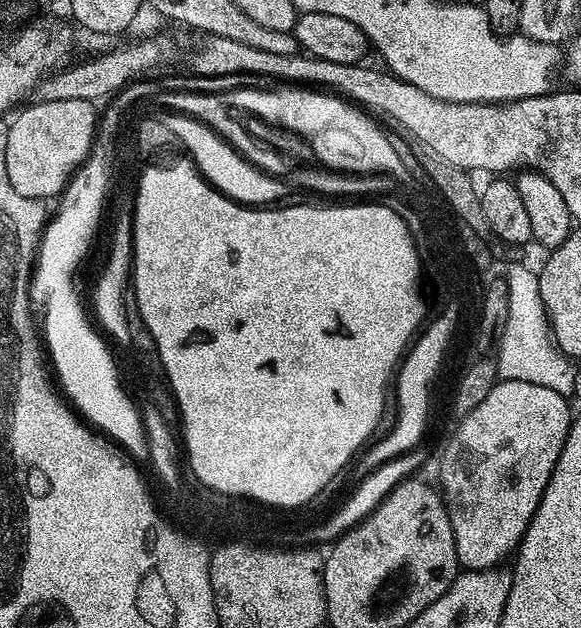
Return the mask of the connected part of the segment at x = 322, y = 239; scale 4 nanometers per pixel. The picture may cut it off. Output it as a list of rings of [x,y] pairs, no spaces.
[[[176,167],[176,168],[175,168],[175,170],[174,170],[174,171],[173,171],[173,169],[149,169],[149,168],[148,168],[148,169],[146,169],[146,181],[142,181],[142,201],[138,201],[138,266],[137,266],[137,267],[136,267],[136,268],[134,268],[134,270],[136,270],[136,272],[137,272],[137,273],[138,273],[138,301],[142,301],[142,313],[146,313],[146,321],[150,321],[150,329],[154,329],[154,337],[158,337],[158,345],[162,345],[162,357],[166,357],[166,369],[170,369],[170,377],[174,377],[174,389],[178,389],[178,401],[182,401],[182,413],[186,413],[186,433],[190,433],[190,453],[194,453],[194,469],[198,469],[198,473],[202,473],[202,477],[206,477],[206,481],[210,481],[210,485],[218,485],[218,489],[234,489],[234,493],[254,493],[254,497],[266,497],[266,501],[282,501],[282,502],[283,502],[283,503],[285,503],[285,505],[294,505],[294,501],[306,501],[306,497],[310,497],[310,493],[314,493],[314,489],[318,489],[318,485],[322,485],[322,481],[326,481],[326,477],[330,477],[330,472],[331,472],[331,471],[332,471],[332,470],[334,470],[334,469],[338,469],[338,465],[341,465],[341,463],[342,463],[342,461],[344,461],[344,460],[345,460],[345,459],[346,459],[346,457],[347,457],[347,454],[349,454],[349,453],[350,453],[350,449],[354,449],[354,445],[358,445],[358,441],[362,441],[362,437],[365,437],[365,435],[366,435],[366,433],[368,433],[368,432],[369,432],[369,431],[370,431],[370,425],[374,425],[374,417],[378,417],[378,405],[382,405],[382,381],[386,381],[386,373],[390,373],[390,365],[394,365],[394,357],[398,357],[398,349],[402,349],[402,341],[406,341],[406,337],[410,337],[410,329],[414,329],[414,321],[424,321],[424,311],[422,311],[422,293],[421,293],[421,291],[420,291],[420,290],[418,290],[418,269],[419,269],[419,271],[420,271],[420,262],[419,262],[419,256],[418,256],[418,249],[417,249],[417,247],[416,247],[416,245],[415,245],[415,244],[414,244],[414,240],[413,240],[413,238],[412,238],[412,237],[411,237],[411,235],[410,235],[410,233],[409,233],[409,229],[408,229],[408,227],[406,227],[406,226],[405,226],[405,223],[403,223],[403,221],[402,221],[402,220],[401,220],[401,218],[399,218],[399,217],[398,217],[398,215],[397,215],[397,214],[395,214],[395,213],[394,213],[394,212],[393,212],[393,210],[392,210],[392,209],[391,209],[391,208],[390,208],[390,206],[389,206],[389,204],[386,204],[386,203],[382,203],[382,205],[346,205],[346,203],[340,203],[340,204],[339,204],[339,205],[337,205],[337,206],[336,206],[336,207],[328,207],[328,208],[326,208],[326,209],[286,209],[286,213],[246,213],[246,209],[234,209],[234,205],[226,205],[226,201],[222,201],[222,197],[214,197],[214,193],[210,193],[210,189],[206,189],[206,185],[202,185],[202,181],[197,181],[197,180],[196,180],[196,178],[195,178],[195,177],[194,177],[194,174],[190,174],[190,173],[189,173],[189,170],[185,170],[185,168],[184,168],[184,167]]]

